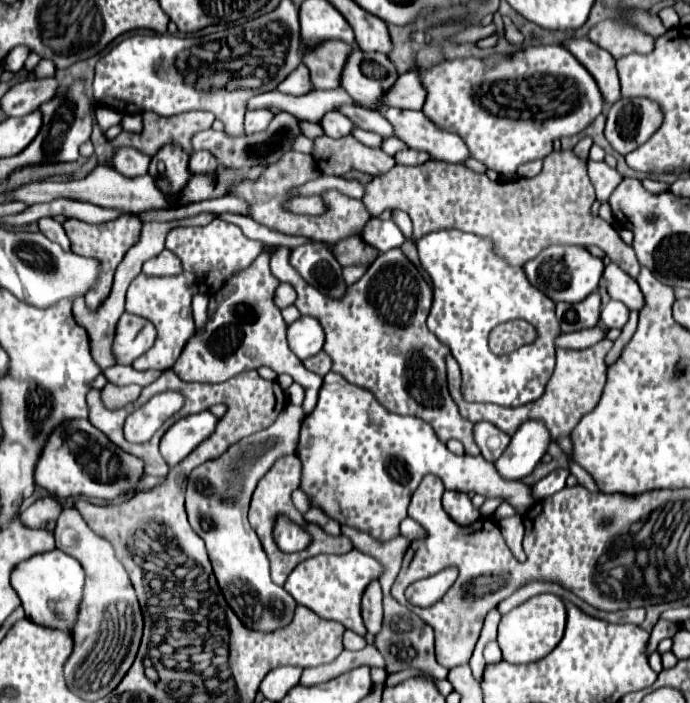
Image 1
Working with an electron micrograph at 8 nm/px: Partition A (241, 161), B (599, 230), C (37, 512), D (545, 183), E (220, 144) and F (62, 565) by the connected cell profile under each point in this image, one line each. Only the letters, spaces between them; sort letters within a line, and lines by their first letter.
A E
B D
C
F

